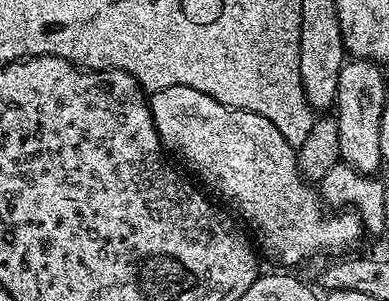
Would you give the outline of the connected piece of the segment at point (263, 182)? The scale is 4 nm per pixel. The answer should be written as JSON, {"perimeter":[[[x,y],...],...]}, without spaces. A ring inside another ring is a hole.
{"perimeter":[[[165,86],[165,90],[160,92],[150,93],[149,103],[151,105],[151,117],[155,119],[155,129],[159,135],[159,141],[163,143],[164,149],[168,153],[180,156],[201,179],[202,183],[206,185],[212,193],[220,192],[229,203],[230,207],[234,209],[240,217],[241,215],[247,219],[246,227],[253,233],[255,231],[254,239],[259,239],[258,247],[268,252],[273,259],[279,264],[299,264],[302,260],[307,260],[310,256],[315,256],[318,252],[341,252],[337,254],[343,254],[346,248],[351,248],[358,242],[359,236],[364,235],[363,222],[360,213],[355,210],[339,210],[336,216],[326,216],[324,205],[321,203],[318,191],[308,181],[303,179],[302,174],[298,170],[298,158],[296,156],[296,149],[286,138],[281,134],[281,130],[277,130],[277,126],[273,126],[273,122],[269,122],[269,118],[261,118],[261,114],[253,114],[249,110],[241,110],[240,108],[234,108],[233,106],[225,106],[221,102],[217,102],[217,98],[213,98],[209,94],[201,94],[201,90],[193,90],[193,86]]]}

